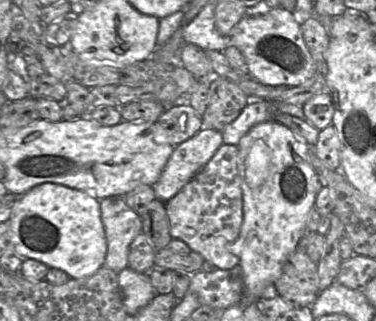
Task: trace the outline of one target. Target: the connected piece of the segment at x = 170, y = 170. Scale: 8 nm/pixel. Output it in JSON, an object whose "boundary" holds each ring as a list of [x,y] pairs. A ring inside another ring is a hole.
{"boundary":[[[201,129],[175,146],[159,179],[153,185],[156,198],[167,202],[174,197],[223,144],[221,131]]]}

